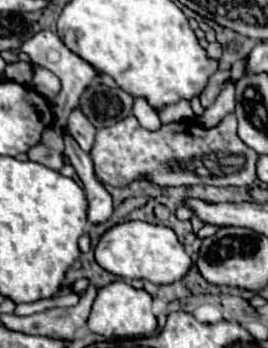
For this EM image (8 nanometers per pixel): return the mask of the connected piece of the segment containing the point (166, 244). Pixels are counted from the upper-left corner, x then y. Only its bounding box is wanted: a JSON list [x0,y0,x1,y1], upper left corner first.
[94,221,192,285]

